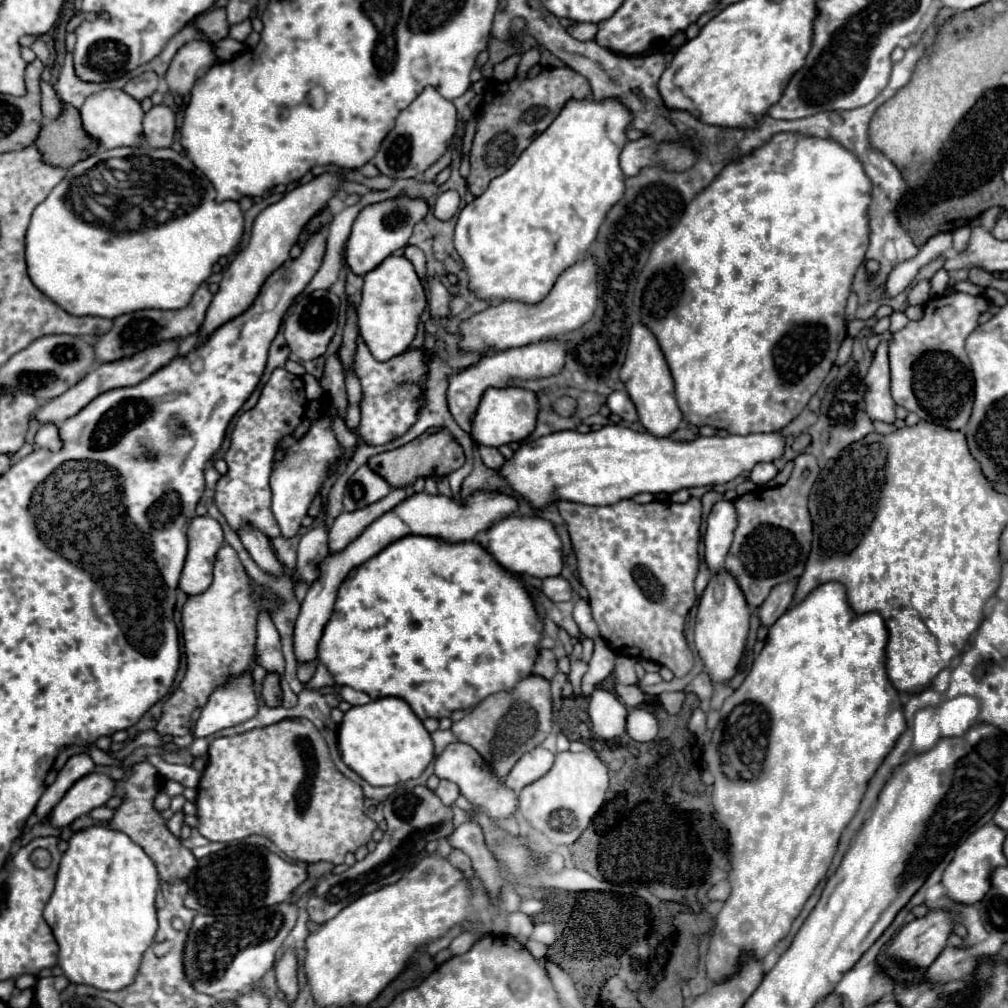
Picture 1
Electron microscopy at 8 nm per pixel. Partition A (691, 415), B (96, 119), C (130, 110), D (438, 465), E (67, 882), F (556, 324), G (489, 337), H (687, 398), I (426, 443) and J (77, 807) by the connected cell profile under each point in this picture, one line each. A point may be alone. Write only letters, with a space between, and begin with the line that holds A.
A H
B C
D I
E
F G
J

